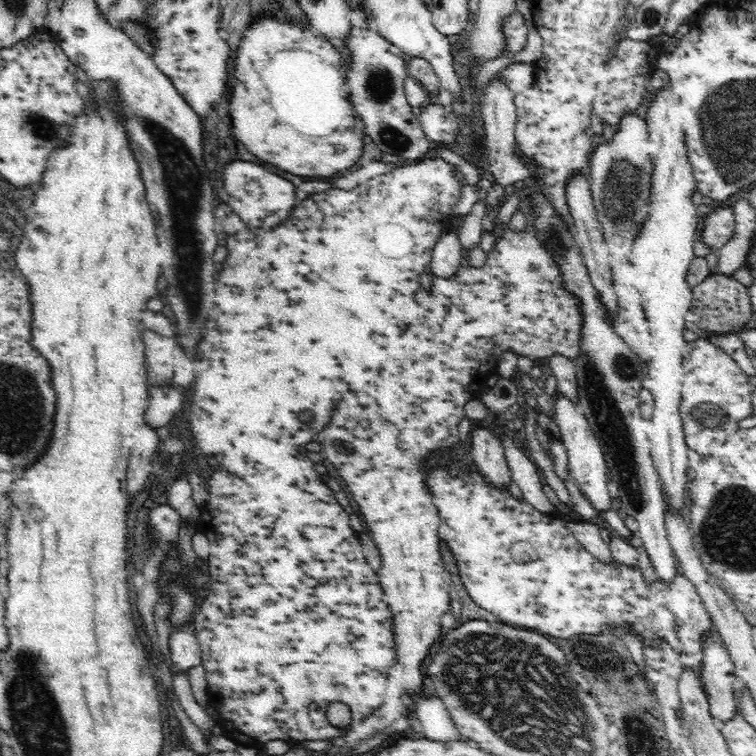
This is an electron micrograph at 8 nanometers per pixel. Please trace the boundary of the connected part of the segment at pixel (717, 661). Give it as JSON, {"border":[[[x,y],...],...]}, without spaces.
{"border":[[[715,633],[708,636],[704,647],[704,656],[701,657],[698,667],[700,667],[700,681],[702,681],[702,687],[704,687],[704,691],[708,695],[709,709],[713,718],[720,721],[731,719],[739,709],[734,695],[735,685],[741,686],[742,682],[741,678],[738,678],[735,674],[735,668],[725,644],[719,640]]]}

